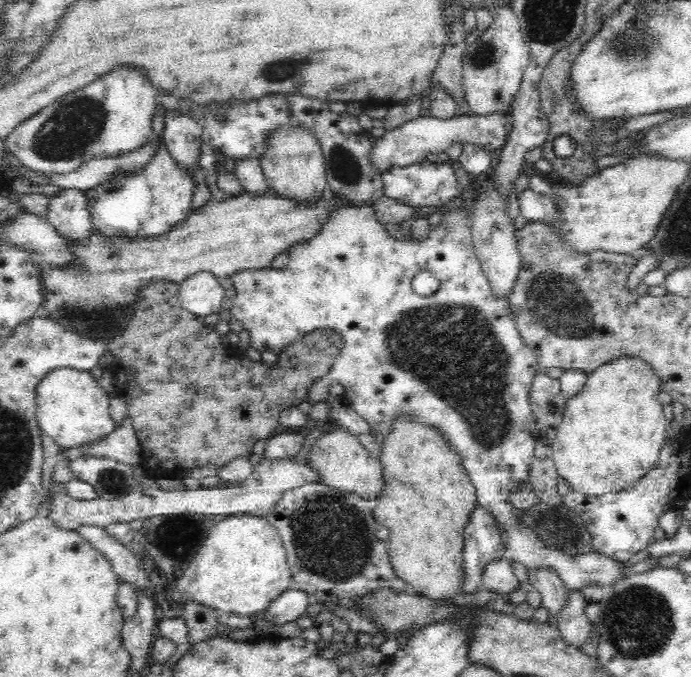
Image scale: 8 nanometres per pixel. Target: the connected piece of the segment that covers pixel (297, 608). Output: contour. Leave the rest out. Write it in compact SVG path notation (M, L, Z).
M290 586L272 600L266 610L265 618L274 624L296 621L307 614L306 610L311 602L311 596L307 592Z

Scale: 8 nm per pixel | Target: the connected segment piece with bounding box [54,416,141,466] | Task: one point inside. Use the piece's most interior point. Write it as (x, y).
(123, 446)

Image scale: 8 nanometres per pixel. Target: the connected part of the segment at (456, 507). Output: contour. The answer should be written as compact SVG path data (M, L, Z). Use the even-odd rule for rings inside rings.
M396 412L388 426L390 429L384 435L381 448L376 453L382 484L371 502L373 519L380 526L390 529L387 540L389 560L397 575L424 597L451 597L461 581L463 532L474 510L480 507L476 487L462 463L462 455L454 449L450 439L446 439L446 435L437 426L425 424L409 412Z

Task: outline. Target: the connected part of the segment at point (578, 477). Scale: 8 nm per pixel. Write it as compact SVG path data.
M633 354L612 358L586 373L581 391L566 401L562 421L550 446L557 473L569 482L570 488L591 495L616 492L653 468L666 443L666 428L669 425L659 399L661 391L662 380L658 371L648 361Z

